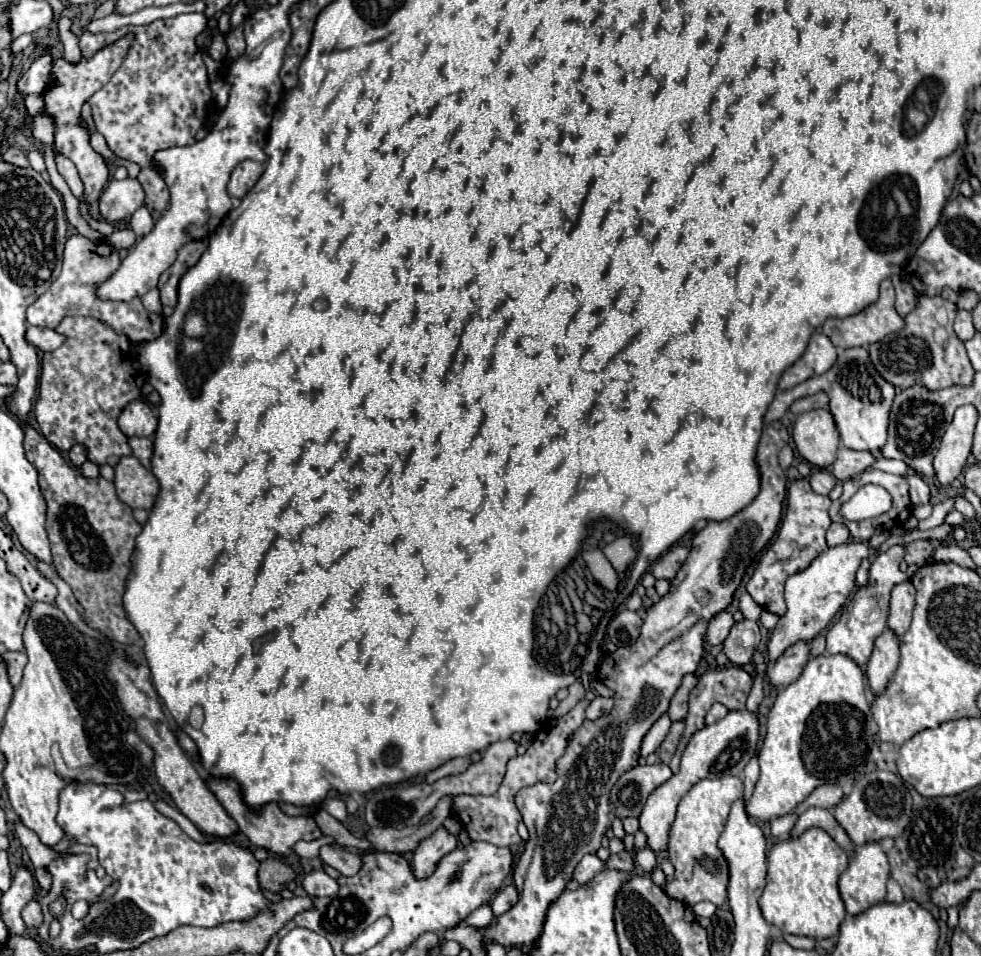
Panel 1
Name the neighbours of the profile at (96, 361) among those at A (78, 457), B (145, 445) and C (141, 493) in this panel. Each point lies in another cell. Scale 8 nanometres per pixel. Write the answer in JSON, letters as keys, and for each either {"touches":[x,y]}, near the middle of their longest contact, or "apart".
{"A":{"touches":[81,444]},"B":{"touches":[130,446]},"C":{"touches":[121,458]}}

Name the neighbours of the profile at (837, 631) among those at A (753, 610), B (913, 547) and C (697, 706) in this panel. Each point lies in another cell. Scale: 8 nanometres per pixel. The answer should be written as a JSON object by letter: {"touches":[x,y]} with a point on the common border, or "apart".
{"A":"apart","B":{"touches":[903,553]},"C":"apart"}

